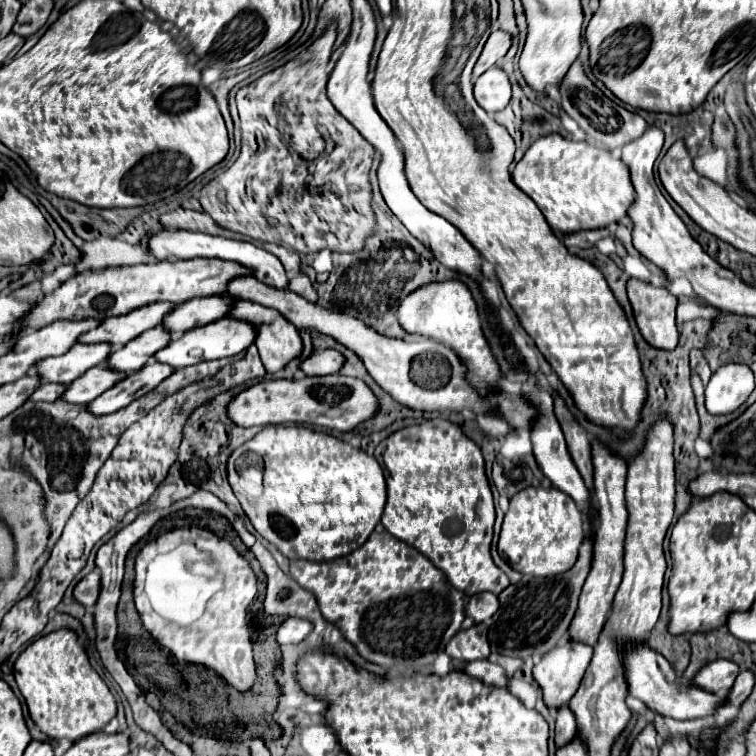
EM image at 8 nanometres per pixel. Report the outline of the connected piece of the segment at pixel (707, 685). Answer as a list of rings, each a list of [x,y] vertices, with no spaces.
[[[717,659],[697,673],[695,685],[715,695],[727,695],[737,675],[739,675],[739,665],[727,659]]]

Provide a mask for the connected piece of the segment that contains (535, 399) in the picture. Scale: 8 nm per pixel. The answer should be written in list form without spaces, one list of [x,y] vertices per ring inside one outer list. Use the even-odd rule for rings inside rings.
[[[525,381],[523,383],[523,393],[529,397],[529,401],[539,409],[539,417],[537,421],[533,423],[533,431],[531,431],[531,441],[533,441],[533,453],[535,453],[535,459],[543,471],[543,475],[553,483],[553,487],[557,487],[559,491],[567,493],[579,507],[579,511],[585,515],[585,521],[589,525],[589,531],[591,531],[591,537],[595,537],[595,531],[597,531],[597,521],[599,521],[599,515],[597,515],[597,509],[591,501],[591,493],[589,489],[585,487],[569,451],[567,451],[567,445],[565,445],[565,439],[563,439],[563,433],[561,433],[561,427],[553,415],[553,397],[547,393],[547,391],[541,391],[537,389],[535,381]]]

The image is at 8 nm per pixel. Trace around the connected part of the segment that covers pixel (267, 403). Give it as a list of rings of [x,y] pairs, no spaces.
[[[325,349],[313,353],[301,363],[301,369],[307,375],[325,375],[325,377],[303,377],[303,379],[275,379],[261,381],[245,391],[241,391],[229,403],[229,419],[239,427],[265,427],[265,425],[283,425],[299,423],[309,427],[327,427],[337,431],[355,429],[359,423],[373,419],[379,413],[377,395],[357,377],[341,375],[339,371],[345,365],[345,357],[335,349]]]

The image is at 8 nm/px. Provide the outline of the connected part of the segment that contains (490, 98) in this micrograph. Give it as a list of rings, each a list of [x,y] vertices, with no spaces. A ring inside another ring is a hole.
[[[491,67],[485,71],[473,87],[475,99],[481,109],[485,109],[489,115],[503,111],[511,99],[511,85],[503,69]]]

